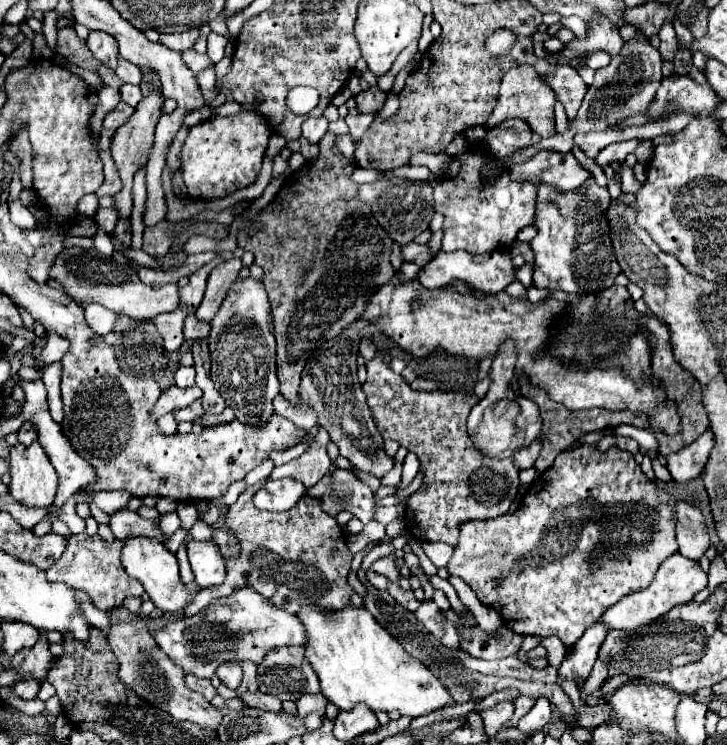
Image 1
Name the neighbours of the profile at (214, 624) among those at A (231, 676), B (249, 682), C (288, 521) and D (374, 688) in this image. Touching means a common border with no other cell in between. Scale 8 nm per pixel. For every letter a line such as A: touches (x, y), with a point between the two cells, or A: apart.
A: touches (227, 662)
B: touches (249, 661)
C: touches (240, 589)
D: touches (304, 626)

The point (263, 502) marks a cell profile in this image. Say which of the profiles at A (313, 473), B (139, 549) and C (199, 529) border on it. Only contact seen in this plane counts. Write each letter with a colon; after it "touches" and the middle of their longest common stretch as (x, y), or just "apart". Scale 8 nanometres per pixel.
A: touches (292, 478)
B: apart
C: apart

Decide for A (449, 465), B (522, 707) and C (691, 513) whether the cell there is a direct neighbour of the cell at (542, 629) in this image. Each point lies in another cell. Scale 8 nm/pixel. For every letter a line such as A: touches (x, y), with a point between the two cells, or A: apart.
A: touches (476, 519)
B: apart
C: touches (675, 526)

